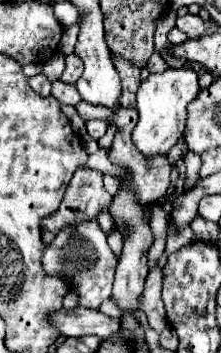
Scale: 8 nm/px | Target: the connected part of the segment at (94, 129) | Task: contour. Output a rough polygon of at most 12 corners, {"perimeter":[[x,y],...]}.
{"perimeter":[[89,121],[87,133],[95,141],[105,135],[105,121]]}

